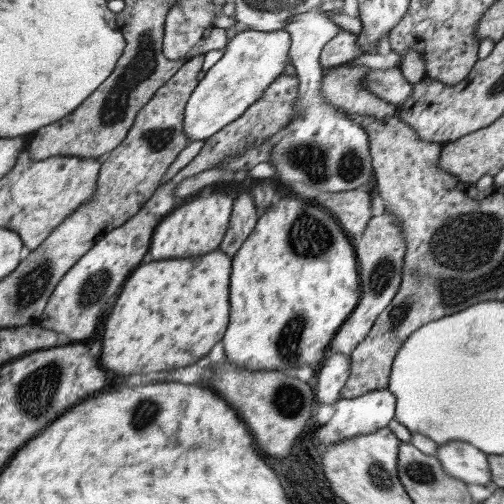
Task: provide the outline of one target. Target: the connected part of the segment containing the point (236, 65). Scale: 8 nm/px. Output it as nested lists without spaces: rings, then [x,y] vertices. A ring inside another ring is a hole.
[[[242,30],[229,39],[220,61],[206,71],[205,76],[198,81],[198,86],[192,91],[186,103],[184,111],[184,134],[186,134],[186,138],[194,141],[211,137],[240,117],[250,105],[260,100],[268,85],[282,73],[285,73],[287,63],[293,63],[289,60],[290,45],[291,36],[286,30],[274,30],[272,32]]]

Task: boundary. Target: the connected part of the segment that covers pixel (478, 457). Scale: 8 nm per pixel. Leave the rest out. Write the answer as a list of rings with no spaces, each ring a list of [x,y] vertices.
[[[452,440],[448,446],[440,444],[436,453],[444,472],[464,484],[492,484],[491,470],[487,454],[482,450],[460,440]]]

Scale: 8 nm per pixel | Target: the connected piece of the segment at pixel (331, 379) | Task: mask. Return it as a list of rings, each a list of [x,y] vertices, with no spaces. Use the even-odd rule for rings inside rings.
[[[327,354],[322,366],[316,369],[316,386],[314,394],[318,406],[332,404],[339,398],[340,389],[344,387],[350,375],[351,354]]]

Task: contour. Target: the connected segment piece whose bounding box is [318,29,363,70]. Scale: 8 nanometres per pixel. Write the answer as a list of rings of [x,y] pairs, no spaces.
[[[343,29],[324,45],[318,66],[325,70],[328,67],[350,63],[361,55],[363,53],[358,47],[357,34]]]

